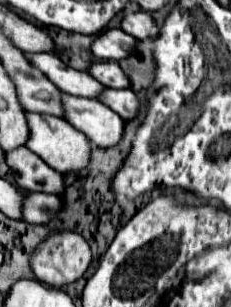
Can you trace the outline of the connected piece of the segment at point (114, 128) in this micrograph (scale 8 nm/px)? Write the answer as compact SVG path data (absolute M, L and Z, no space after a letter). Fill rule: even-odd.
M61 94L65 108L65 120L81 130L95 146L109 148L121 140L123 120L111 108L99 100L79 98L73 94Z

